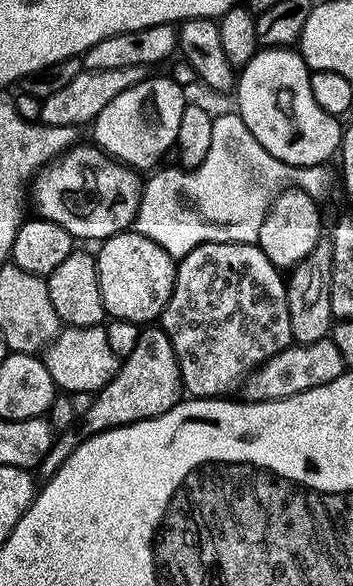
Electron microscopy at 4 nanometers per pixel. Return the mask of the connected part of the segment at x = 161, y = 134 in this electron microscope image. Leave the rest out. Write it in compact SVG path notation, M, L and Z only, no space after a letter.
M149 75L148 79L138 82L138 86L122 90L122 94L118 94L118 98L114 98L114 102L110 102L102 114L98 114L90 128L91 139L107 156L114 157L130 168L155 169L161 163L160 155L175 145L178 122L182 119L186 103L184 94L185 89L167 75Z

